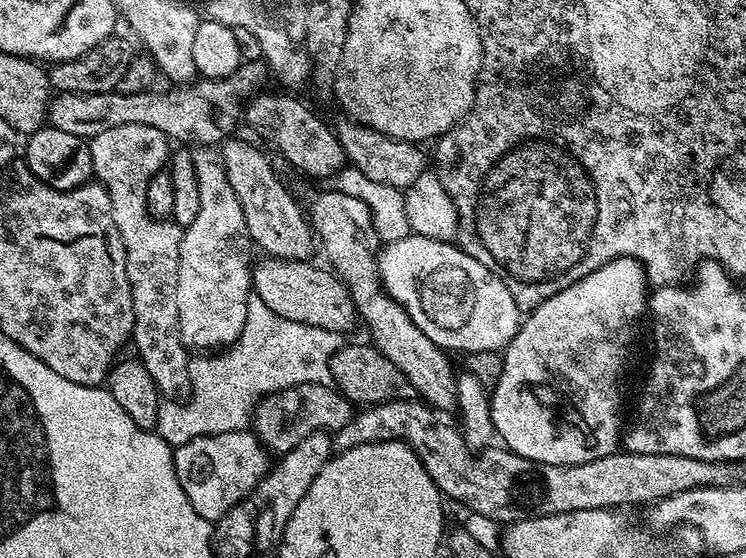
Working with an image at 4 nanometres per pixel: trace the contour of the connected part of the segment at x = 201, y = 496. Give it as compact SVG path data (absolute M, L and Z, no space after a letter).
M252 430L242 432L227 432L226 434L214 434L213 436L196 436L190 442L179 445L173 451L174 470L178 474L178 482L182 490L186 490L186 498L190 498L190 506L202 514L209 522L217 522L231 510L235 504L242 502L249 496L253 488L258 487L270 469L270 452L265 448L259 437Z

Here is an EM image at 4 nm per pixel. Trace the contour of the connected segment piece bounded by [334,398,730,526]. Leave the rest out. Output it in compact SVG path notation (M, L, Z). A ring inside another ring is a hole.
M388 400L384 404L374 404L357 411L348 425L334 433L336 452L345 452L354 446L371 444L374 440L403 440L418 454L422 466L430 478L440 488L449 501L457 500L472 512L493 520L499 526L513 524L515 520L527 520L530 516L553 516L574 510L627 509L627 504L651 506L657 500L682 494L691 488L723 488L729 483L729 465L722 462L706 462L698 458L686 458L678 454L634 454L627 450L617 450L608 456L585 464L539 464L530 458L514 454L506 446L489 446L477 454L466 442L455 423L443 424L441 413L428 407L423 400Z

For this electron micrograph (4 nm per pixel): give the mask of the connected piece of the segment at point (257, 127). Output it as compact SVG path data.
M282 94L255 95L244 108L244 120L249 126L270 145L274 146L289 164L298 171L312 178L331 179L347 160L341 142L333 127L326 124L317 114L302 101Z

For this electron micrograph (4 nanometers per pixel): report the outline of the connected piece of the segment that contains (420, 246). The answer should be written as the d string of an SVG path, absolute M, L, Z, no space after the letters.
M412 232L404 239L387 243L381 249L377 260L379 262L379 274L381 283L384 285L384 291L388 296L398 301L403 309L406 310L407 314L409 314L411 321L414 322L414 324L418 326L435 345L443 348L444 351L454 352L454 350L458 350L462 352L461 354L469 354L476 351L500 352L508 347L509 342L514 338L514 334L520 329L522 323L522 310L517 306L517 303L514 302L514 298L510 294L509 288L506 287L498 275L493 274L486 266L478 262L476 258L470 258L468 254L460 249L459 245L451 241L426 238L424 235L418 235Z

